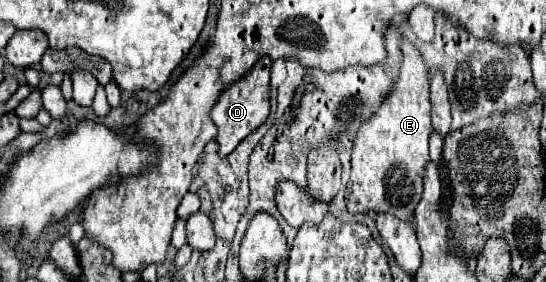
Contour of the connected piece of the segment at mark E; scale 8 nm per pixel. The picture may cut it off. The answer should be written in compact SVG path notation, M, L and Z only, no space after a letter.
M402 44L404 60L400 78L384 100L380 110L362 124L356 134L352 150L352 172L346 190L346 208L350 214L394 214L400 220L412 218L424 186L424 170L428 156L430 124L430 74L422 62L418 50L410 44Z

